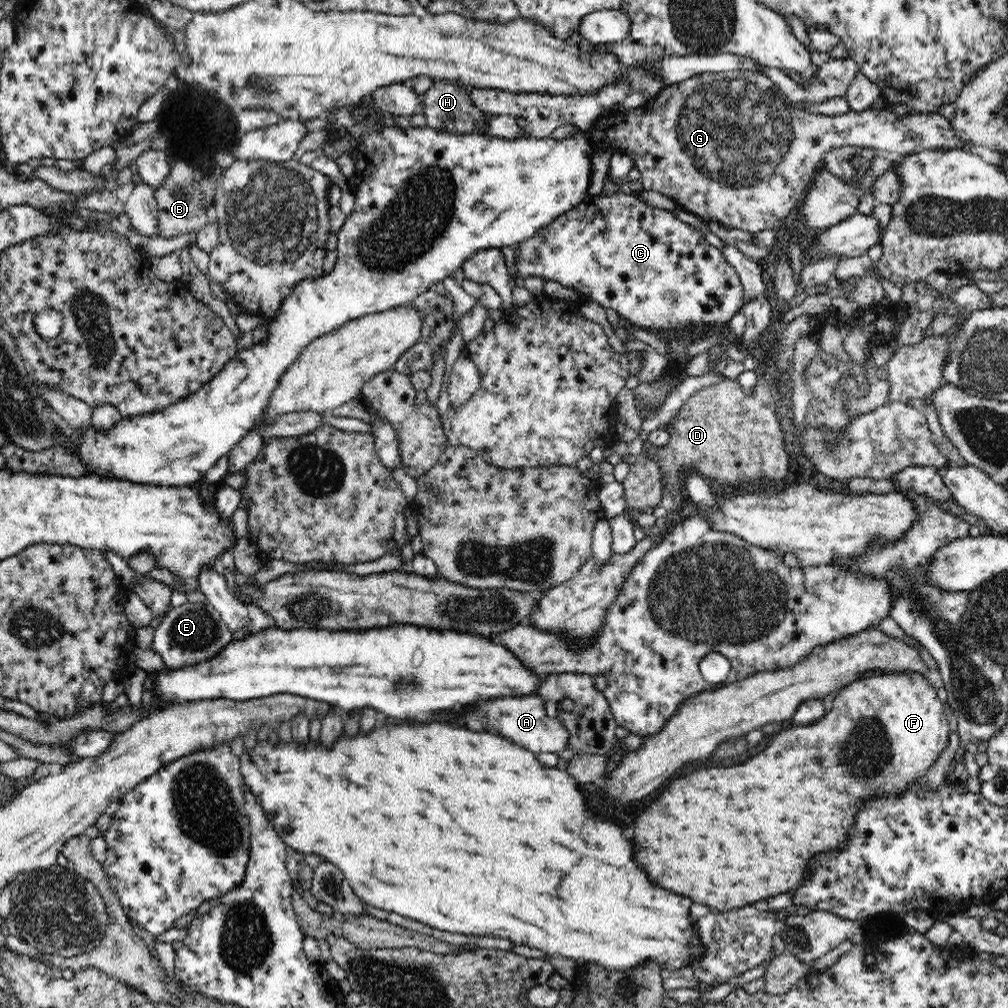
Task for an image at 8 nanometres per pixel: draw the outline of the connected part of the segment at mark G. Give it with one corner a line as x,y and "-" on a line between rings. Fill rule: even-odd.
729,70
715,73
700,73
692,78
671,84
662,89
657,96
654,96
645,103
643,109
629,109
624,112
610,113
609,115
600,116
599,119
587,130
589,138
592,138
593,146
597,150
602,150
606,156
619,151
625,152
633,161
636,170
640,171
642,186
645,190
654,190
654,192
662,193
673,201
680,208
688,211
697,217
701,217
706,221
715,221
731,230
742,230
749,234
762,232
764,228
774,229
774,226
780,228
780,222
784,223
788,212
796,206
796,202
802,198
800,196
806,186
813,181
816,172
821,168
822,158
826,152
840,148
842,146
861,146
874,150
888,150
888,152
898,152
898,154
907,155
920,152
921,150
938,150
938,149
954,149
970,150
971,146
963,144
959,138
953,133
949,120
943,115
938,114
911,114
909,117
898,116
892,111
891,105
883,108
871,108
862,112
854,112
849,110
847,113
837,116
826,116
822,114
812,113
802,106
793,104
788,100
778,88
774,81
767,75
758,71
750,70

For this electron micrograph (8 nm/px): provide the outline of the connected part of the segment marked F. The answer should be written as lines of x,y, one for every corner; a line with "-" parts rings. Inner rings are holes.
876,673
860,678
838,692
832,710
824,718
810,725
793,725
787,730
778,729
770,744
760,754
747,759
744,764
730,768
698,768
686,772
684,776
672,778
662,790
662,794
650,802
634,822
632,838
634,846
638,846
638,862
646,866
646,874
650,874
650,878
654,878
654,882
658,882
658,886
662,886
664,890
686,894
688,898
692,898
692,902
706,904
711,910
720,913
790,892
800,886
804,878
806,858
810,860
820,852
833,851
842,846
849,828
854,825
854,818
858,816
860,809
864,808
866,801
882,795
899,795
936,762
936,758
948,747
950,729
944,710
945,706
938,698
937,689
928,683
927,678
892,673

